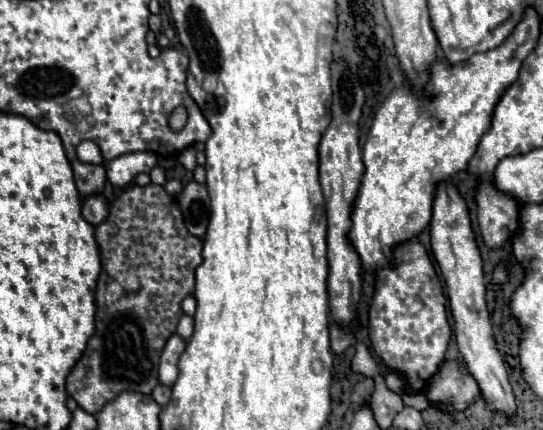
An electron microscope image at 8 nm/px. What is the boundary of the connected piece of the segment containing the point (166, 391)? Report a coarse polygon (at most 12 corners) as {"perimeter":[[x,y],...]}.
{"perimeter":[[157,385],[151,397],[163,407],[171,399],[171,387]]}

